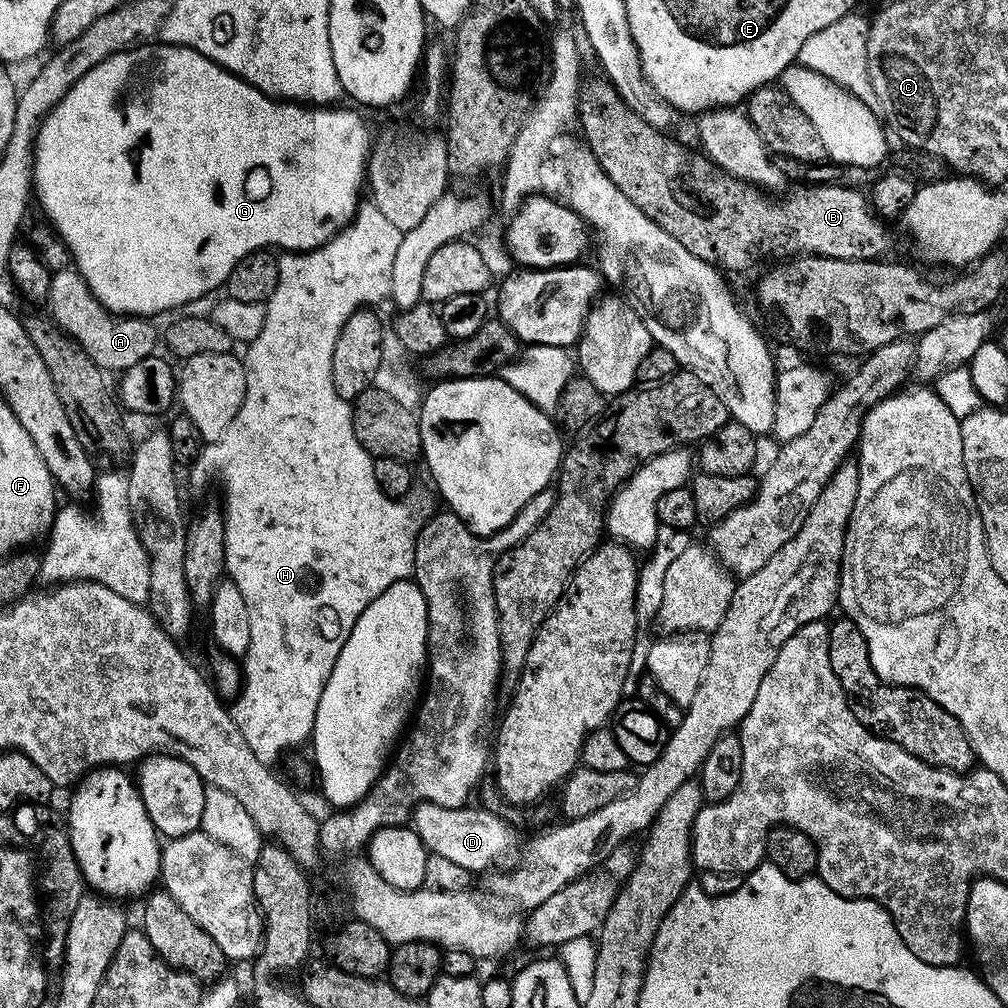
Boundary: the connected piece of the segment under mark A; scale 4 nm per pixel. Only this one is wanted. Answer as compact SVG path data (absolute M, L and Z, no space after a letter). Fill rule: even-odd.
M75 267L53 272L46 305L51 320L74 340L105 373L123 374L130 366L157 351L158 328L143 316L121 316L112 312L90 290Z

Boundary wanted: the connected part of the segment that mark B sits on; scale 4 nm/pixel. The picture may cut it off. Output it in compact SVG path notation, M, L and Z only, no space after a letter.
M607 79L587 81L586 87L582 92L582 99L578 105L578 122L584 126L584 136L588 139L591 155L600 161L600 167L604 169L604 173L610 178L610 182L614 186L618 186L618 190L622 190L622 194L634 206L638 206L638 210L642 210L650 217L652 223L658 225L662 230L666 230L666 234L670 234L674 238L678 238L678 242L682 242L682 246L686 246L686 250L690 250L690 254L694 254L698 258L702 258L708 264L715 264L717 268L728 272L744 272L747 268L752 268L760 260L760 251L765 248L766 251L772 252L796 252L795 254L807 254L810 256L829 256L830 258L842 258L843 260L878 260L885 255L884 251L892 244L892 236L888 233L888 228L883 219L877 216L872 210L869 197L865 195L861 189L850 188L842 184L821 184L819 186L809 187L806 192L792 192L785 200L771 200L771 195L765 194L754 184L746 184L743 180L734 178L726 172L719 170L713 171L713 176L708 176L708 168L710 166L707 159L692 160L692 156L679 144L676 140L671 140L668 134L661 129L654 127L650 122L646 122L636 112L632 112L628 108L624 99L616 92L616 87L608 83Z

